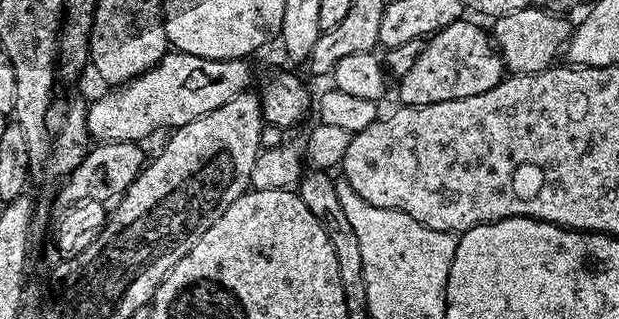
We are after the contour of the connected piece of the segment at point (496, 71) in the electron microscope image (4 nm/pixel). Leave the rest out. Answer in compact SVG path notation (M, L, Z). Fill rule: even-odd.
M462 17L447 29L428 36L425 49L415 57L411 69L400 76L397 95L406 107L435 105L439 101L459 101L495 89L506 74L505 63L493 45L493 40L481 27Z

